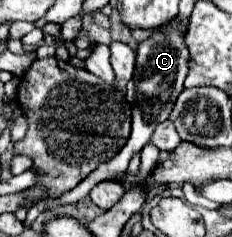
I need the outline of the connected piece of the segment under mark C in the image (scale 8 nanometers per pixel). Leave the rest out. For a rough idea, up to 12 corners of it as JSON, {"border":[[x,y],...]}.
{"border":[[182,23],[156,29],[136,49],[126,89],[126,145],[47,210],[76,203],[96,183],[122,177],[130,159],[170,117],[188,49]]}

